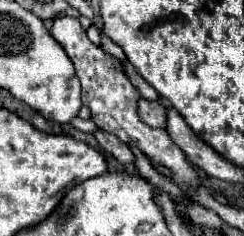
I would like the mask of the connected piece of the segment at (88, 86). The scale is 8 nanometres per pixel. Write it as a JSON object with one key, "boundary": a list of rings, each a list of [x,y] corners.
{"boundary":[[[58,17],[58,19],[54,19],[50,35],[62,45],[62,49],[66,51],[66,55],[70,57],[70,61],[76,67],[76,75],[78,75],[78,79],[82,83],[82,103],[92,111],[92,121],[102,131],[116,135],[122,143],[138,147],[144,155],[148,155],[152,165],[162,175],[172,177],[182,187],[184,195],[188,197],[186,185],[194,185],[194,187],[198,185],[196,171],[186,161],[186,155],[172,143],[172,139],[168,137],[166,131],[154,131],[152,127],[148,127],[146,123],[142,123],[138,119],[136,105],[138,105],[140,93],[132,87],[132,83],[124,75],[124,67],[120,65],[120,61],[116,57],[112,57],[110,53],[106,53],[102,47],[94,45],[86,37],[86,31],[82,29],[80,21],[74,19],[74,17]]]}

